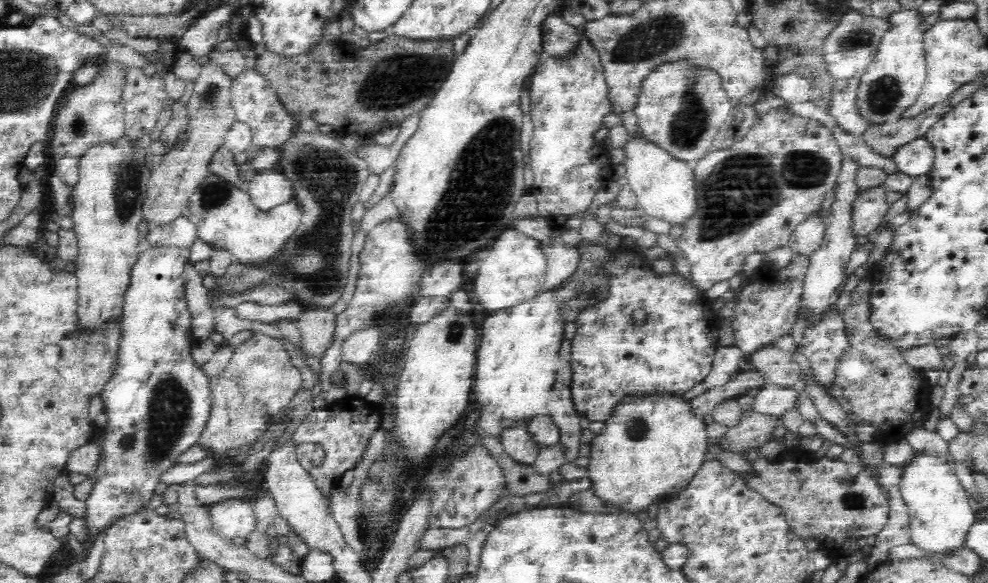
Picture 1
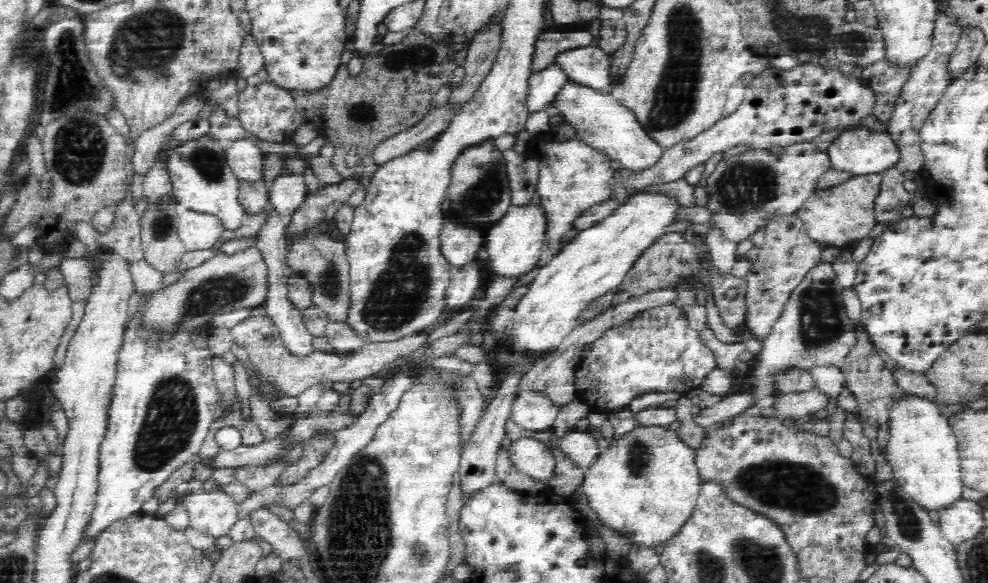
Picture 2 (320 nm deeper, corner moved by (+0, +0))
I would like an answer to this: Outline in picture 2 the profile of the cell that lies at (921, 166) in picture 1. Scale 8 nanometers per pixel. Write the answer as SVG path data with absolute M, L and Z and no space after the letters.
M863 125L854 130L846 130L838 137L838 140L828 148L828 156L832 167L850 172L854 178L865 175L880 175L887 172L888 168L894 167L901 160L900 149L886 132L872 132Z

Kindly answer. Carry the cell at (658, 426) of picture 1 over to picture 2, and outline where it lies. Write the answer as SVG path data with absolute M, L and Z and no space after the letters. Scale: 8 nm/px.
M658 425L637 427L620 438L610 440L608 448L599 452L595 461L585 470L581 490L587 496L589 506L598 515L602 525L617 531L632 541L632 546L656 548L666 543L688 521L699 495L703 481L695 465L696 451L682 441L678 431Z

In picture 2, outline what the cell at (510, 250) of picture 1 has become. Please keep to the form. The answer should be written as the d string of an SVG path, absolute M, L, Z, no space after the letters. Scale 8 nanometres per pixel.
M511 205L506 214L492 225L486 234L486 252L489 254L488 264L494 274L494 279L517 280L528 274L540 260L546 234L546 217L540 205L528 206Z

